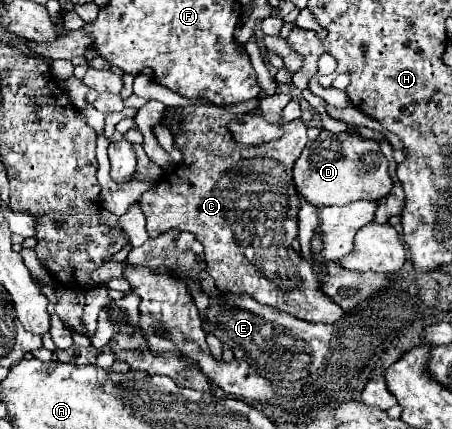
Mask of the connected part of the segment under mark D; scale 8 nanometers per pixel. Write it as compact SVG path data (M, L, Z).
M323 130L317 136L317 140L307 142L305 150L301 152L301 158L295 162L293 178L295 178L297 192L305 196L313 206L345 206L355 200L379 200L381 196L387 196L391 192L391 184L393 184L389 176L389 160L383 156L377 140L367 140L357 134L347 134L347 132L333 134L327 130Z

